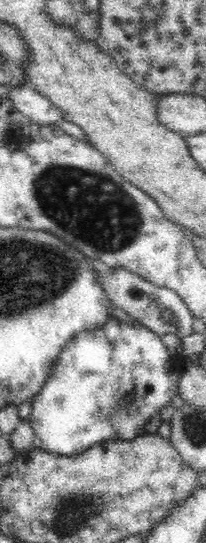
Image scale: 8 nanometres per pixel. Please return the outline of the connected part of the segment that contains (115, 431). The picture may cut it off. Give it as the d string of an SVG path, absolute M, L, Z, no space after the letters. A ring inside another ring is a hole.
M111 320L106 323L105 327L97 329L95 331L89 331L89 333L77 334L75 339L66 343L62 349L62 353L58 355L57 361L53 367L53 371L50 377L47 378L45 385L39 390L39 393L31 399L32 410L28 417L28 422L34 429L35 436L41 439L42 448L52 454L57 454L63 457L73 457L82 451L89 450L91 446L103 442L130 442L132 439L142 437L145 435L145 421L149 421L149 417L157 415L161 407L169 405L169 401L180 393L179 380L181 374L175 369L175 363L171 358L173 355L167 351L161 336L151 331L149 327L141 326L138 324L132 324L130 322L122 322Z

